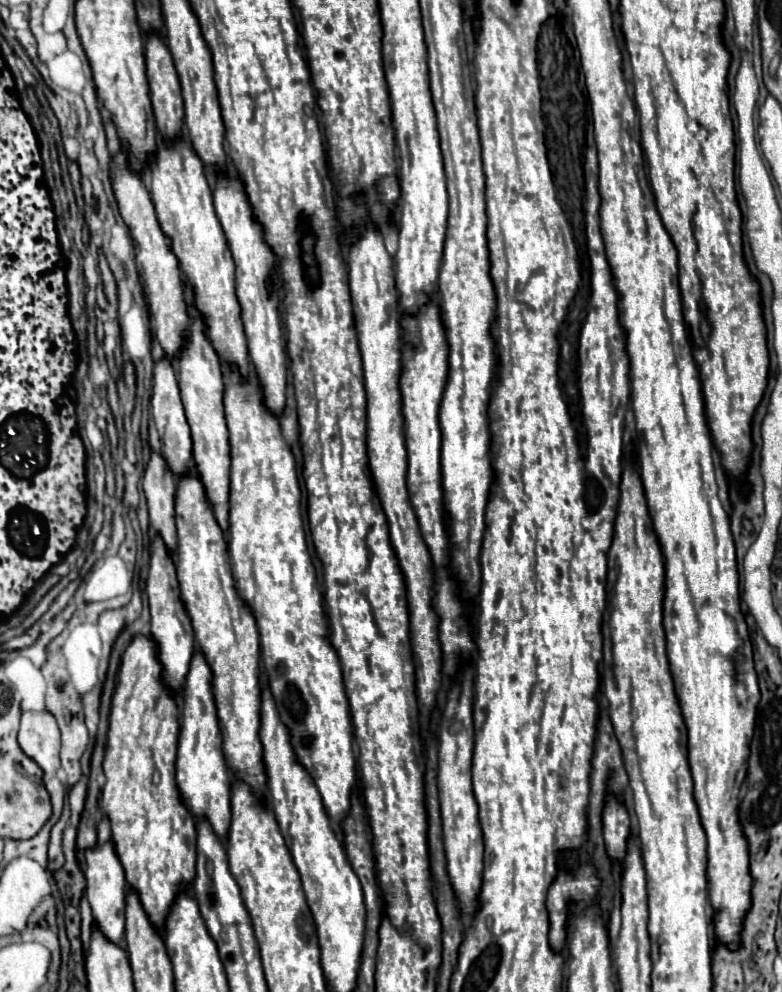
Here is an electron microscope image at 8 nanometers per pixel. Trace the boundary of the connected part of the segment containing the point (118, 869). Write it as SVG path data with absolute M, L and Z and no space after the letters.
M111 841L105 845L97 845L95 849L85 851L87 867L85 867L85 879L87 879L87 889L85 895L89 899L91 911L93 911L93 923L115 941L115 945L123 945L123 935L125 935L125 893L127 893L127 881L123 867L119 863L119 857L115 853L115 847Z

